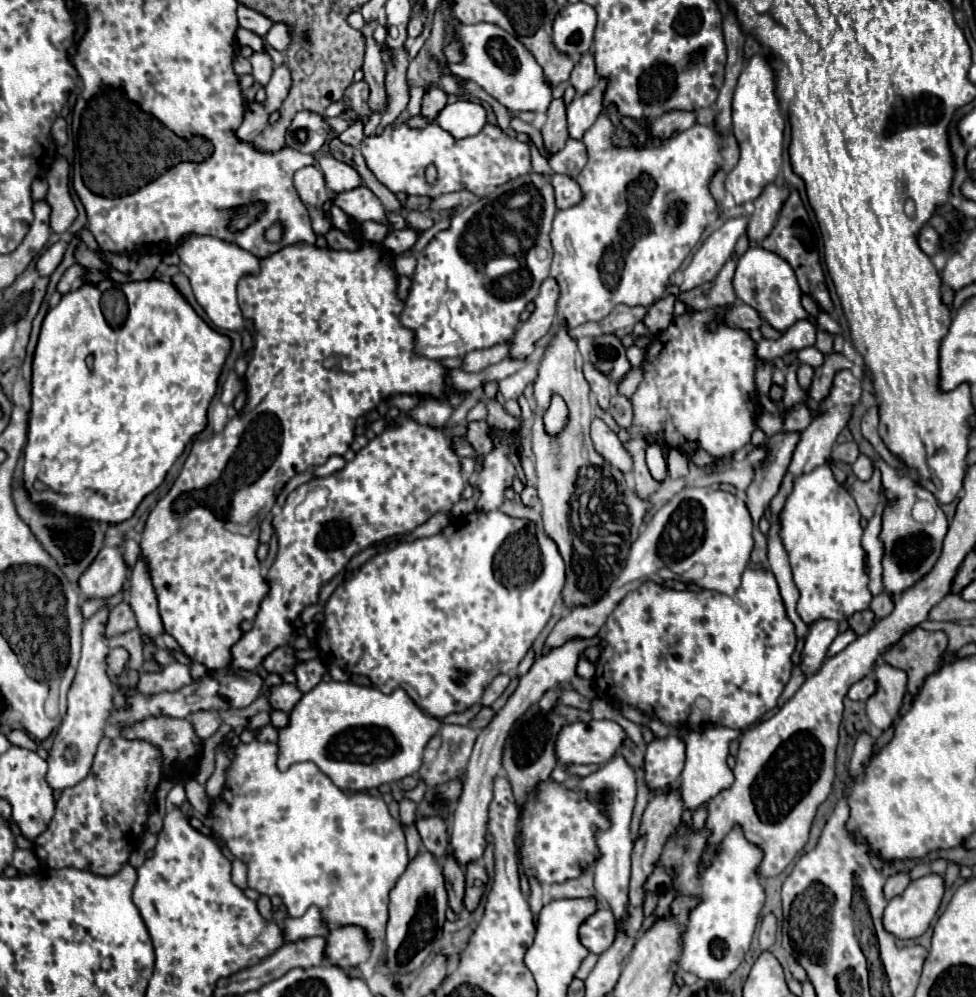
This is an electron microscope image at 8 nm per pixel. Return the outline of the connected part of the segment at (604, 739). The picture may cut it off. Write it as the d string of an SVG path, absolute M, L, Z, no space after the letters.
M612 720L574 722L558 734L556 756L560 764L604 764L618 754L624 740L624 728Z

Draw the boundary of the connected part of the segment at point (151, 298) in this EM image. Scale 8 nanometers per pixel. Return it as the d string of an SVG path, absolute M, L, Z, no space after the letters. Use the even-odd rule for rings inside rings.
M150 278L150 280L142 280L142 282L126 282L120 288L124 288L124 296L110 279L98 284L88 282L88 284L82 284L80 288L64 294L60 298L60 302L48 310L48 314L42 322L42 330L40 330L40 338L38 338L34 362L32 362L32 408L30 408L30 420L28 420L28 446L24 450L24 486L28 486L28 490L32 490L32 498L36 498L36 502L48 502L48 506L52 504L54 510L64 510L64 514L80 514L80 518L96 518L96 520L108 522L108 524L128 520L134 514L134 510L138 508L138 504L142 502L142 498L148 496L154 488L158 488L162 484L162 480L166 478L166 472L172 468L172 464L184 452L186 444L192 442L192 438L206 428L206 410L208 410L210 400L216 394L218 376L220 376L226 356L232 348L232 340L228 336L216 332L214 328L210 328L196 314L196 310L188 304L184 294L174 284ZM88 356L92 356L92 360L94 360L92 368L86 364Z

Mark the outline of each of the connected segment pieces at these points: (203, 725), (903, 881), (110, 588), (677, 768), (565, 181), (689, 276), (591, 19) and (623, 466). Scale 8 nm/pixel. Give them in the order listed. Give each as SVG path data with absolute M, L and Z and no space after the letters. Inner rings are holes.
M204 710L193 712L185 719L192 722L194 731L202 739L212 736L218 730L221 723L217 713Z
M898 872L894 876L890 876L886 880L886 886L884 886L884 894L886 894L886 900L892 900L894 896L902 894L906 890L906 886L910 884L910 876L908 872Z
M104 546L96 556L96 562L80 578L80 592L96 598L114 596L120 592L128 576L128 564L124 562L120 546Z
M680 736L654 738L646 746L646 784L650 790L666 788L680 778L684 770L684 740Z
M552 174L550 180L552 180L554 192L556 192L556 206L558 208L568 208L568 206L574 206L582 200L580 186L576 184L574 178L564 176L564 174Z
M744 216L730 218L714 234L710 234L710 238L692 256L688 268L682 272L684 278L680 284L680 292L694 290L714 280L716 274L722 270L724 262L732 256L738 238L746 232L746 226L748 226L748 218Z
M584 2L570 4L560 10L554 20L554 44L560 52L578 58L592 48L596 28L596 10ZM564 24L570 24L570 34Z
M600 418L592 420L590 434L592 434L592 442L594 442L596 452L602 454L612 466L616 466L622 472L632 470L632 458L628 458L628 452L624 450L616 432L612 432Z

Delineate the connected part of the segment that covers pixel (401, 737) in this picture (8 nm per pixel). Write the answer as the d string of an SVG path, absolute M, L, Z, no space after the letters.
M320 682L314 690L302 696L290 712L290 724L280 730L278 766L280 770L286 770L296 762L314 762L342 790L370 790L416 774L422 766L422 752L440 726L440 720L426 714L404 690L382 694L378 688L356 686L350 682Z

